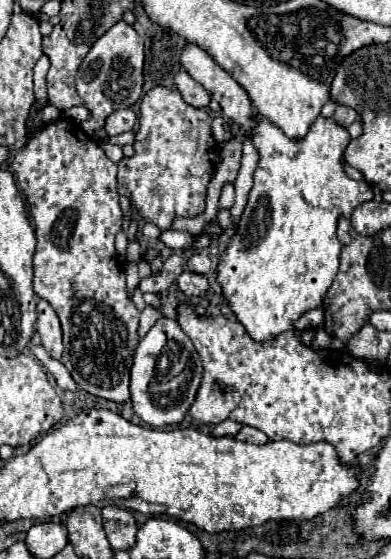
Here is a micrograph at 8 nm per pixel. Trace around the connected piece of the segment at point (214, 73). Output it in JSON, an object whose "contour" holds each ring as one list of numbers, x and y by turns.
{"contour":[[187,43,183,47,179,61,181,61,183,69,199,85,205,87,205,91,211,95,211,99,215,99,221,105,223,113,231,121,239,123,245,131,251,129,251,125,253,125,251,101,249,101,245,89,227,71,223,71,201,47,191,45,191,43]]}

